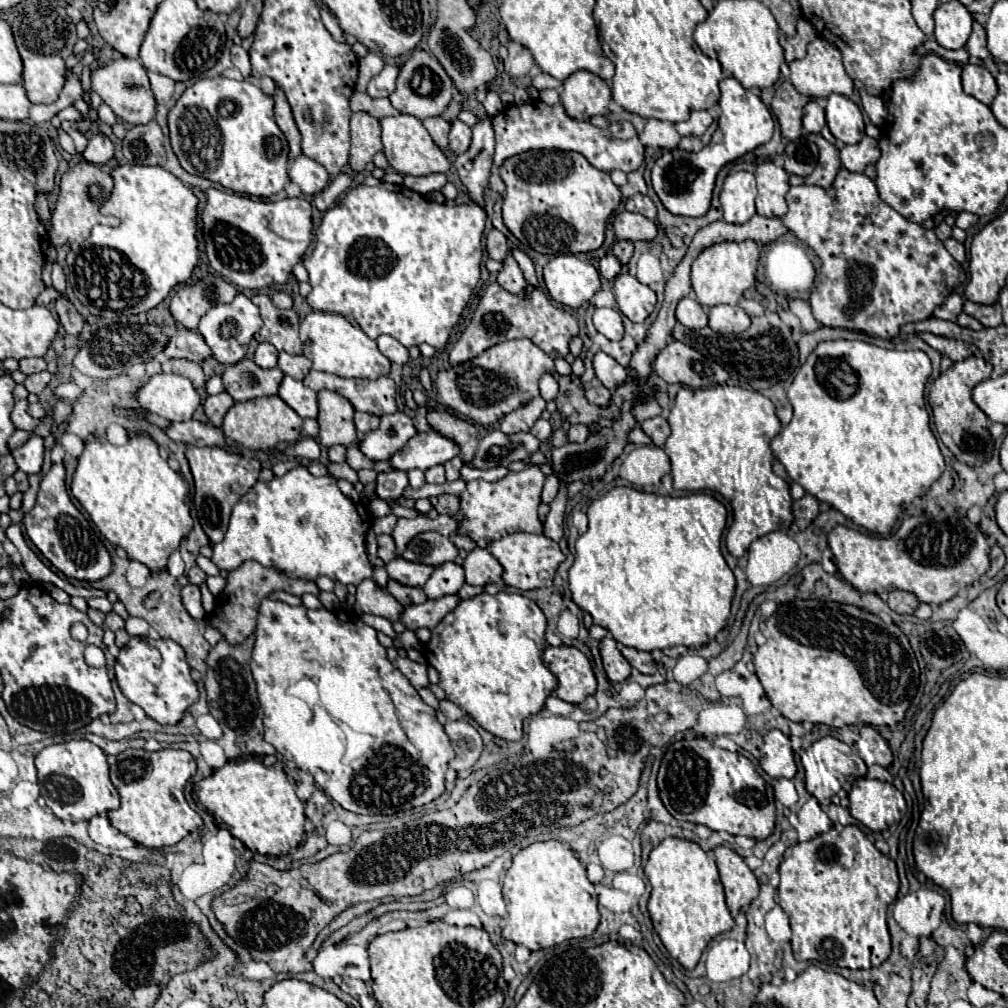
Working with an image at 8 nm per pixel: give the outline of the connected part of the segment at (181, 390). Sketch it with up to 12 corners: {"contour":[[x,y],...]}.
{"contour":[[154,374],[134,400],[170,422],[190,420],[200,404],[188,378]]}

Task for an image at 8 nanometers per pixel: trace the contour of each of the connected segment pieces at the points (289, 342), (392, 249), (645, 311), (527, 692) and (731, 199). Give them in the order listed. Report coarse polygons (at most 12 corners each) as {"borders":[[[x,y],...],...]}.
{"borders":[[[254,294],[264,326],[254,334],[276,350],[302,354],[298,314]],[[350,188],[302,258],[314,310],[444,348],[486,212]],[[626,272],[616,276],[620,312],[638,324],[656,294]],[[504,590],[462,600],[426,662],[486,732],[518,742],[558,686],[546,616]],[[752,172],[728,174],[720,192],[724,222],[756,214]]]}

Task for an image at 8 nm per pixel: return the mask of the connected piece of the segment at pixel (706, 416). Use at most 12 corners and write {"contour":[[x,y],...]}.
{"contour":[[738,386],[680,388],[664,452],[676,490],[734,506],[744,556],[794,522],[772,468],[780,420]]}

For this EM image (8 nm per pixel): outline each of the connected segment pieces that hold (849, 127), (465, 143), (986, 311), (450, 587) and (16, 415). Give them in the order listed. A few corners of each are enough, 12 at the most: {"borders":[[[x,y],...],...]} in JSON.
{"borders":[[[828,96],[826,124],[834,138],[856,144],[864,136],[860,106]],[[452,120],[450,150],[462,154],[470,146],[472,130]],[[964,302],[964,312],[986,328],[1002,324],[1000,304]],[[456,562],[436,566],[424,594],[442,598],[464,586],[464,570]],[[18,400],[12,410],[16,428],[32,432],[40,424],[28,414],[26,400]]]}

